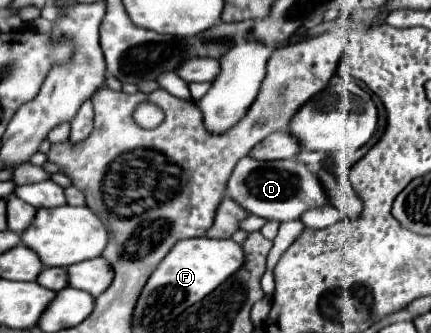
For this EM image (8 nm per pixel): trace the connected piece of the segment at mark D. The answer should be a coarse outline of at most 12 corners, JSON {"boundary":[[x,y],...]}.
{"boundary":[[241,158],[227,196],[277,222],[329,204],[307,164]]}

